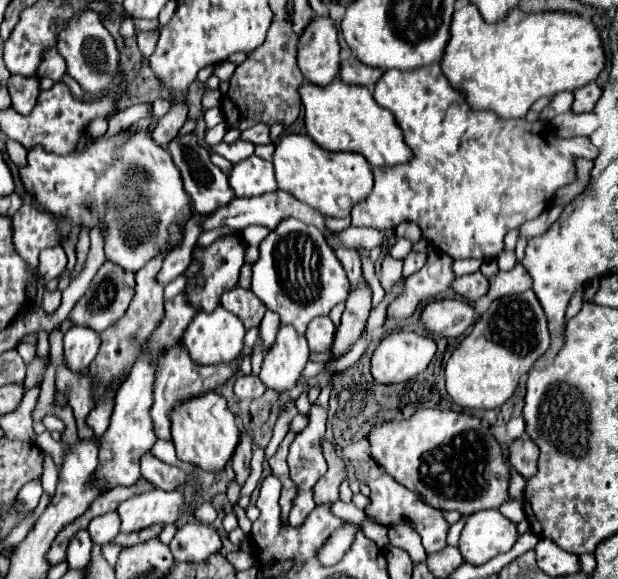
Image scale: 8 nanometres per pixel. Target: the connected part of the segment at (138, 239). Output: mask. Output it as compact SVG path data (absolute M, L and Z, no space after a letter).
M124 128L112 138L100 136L98 140L88 142L82 150L74 150L66 156L44 152L42 148L32 148L28 152L28 164L20 168L20 178L24 184L30 184L30 188L26 190L34 194L36 202L42 208L52 210L54 214L64 214L66 218L70 214L70 222L78 224L82 230L84 228L92 230L96 226L102 226L106 260L118 264L122 270L132 274L136 274L144 264L148 264L158 254L170 252L172 234L168 226L178 224L180 230L184 232L184 226L194 212L192 200L182 188L182 176L178 168L174 168L166 148L158 146L152 140L150 130L140 130L136 134L130 134L130 128Z

